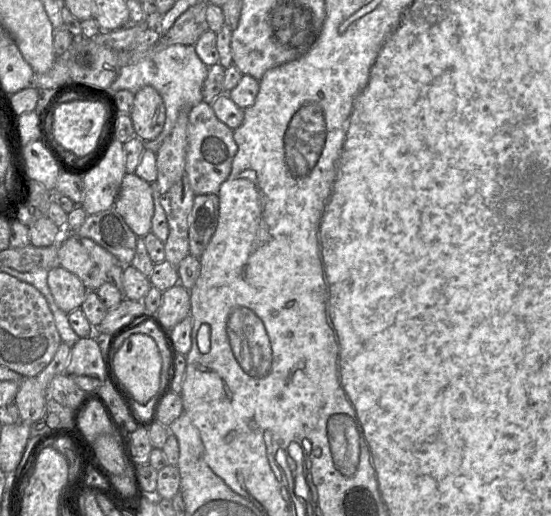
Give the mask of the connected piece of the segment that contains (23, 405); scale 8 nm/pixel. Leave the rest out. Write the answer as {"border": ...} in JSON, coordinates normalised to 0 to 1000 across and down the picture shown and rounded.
{"border":[[[38,733],[25,781],[31,785],[38,816],[56,824],[71,814],[82,797],[85,766],[64,733]]]}

